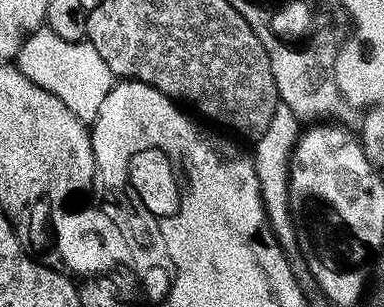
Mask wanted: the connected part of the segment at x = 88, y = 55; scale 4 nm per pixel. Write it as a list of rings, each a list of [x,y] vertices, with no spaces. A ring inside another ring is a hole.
[[[46,27],[27,37],[18,51],[17,64],[31,82],[56,95],[84,123],[94,122],[99,116],[101,104],[115,84],[114,73],[109,71],[91,43],[61,39],[56,32]]]

